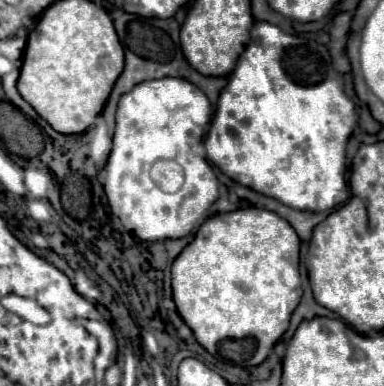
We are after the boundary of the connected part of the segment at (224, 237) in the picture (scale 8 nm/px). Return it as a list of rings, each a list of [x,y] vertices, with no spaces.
[[[253,206],[215,214],[201,224],[195,240],[175,258],[171,276],[177,312],[211,356],[237,366],[257,366],[267,358],[273,344],[287,330],[289,318],[301,300],[300,243],[287,220],[271,210]]]

